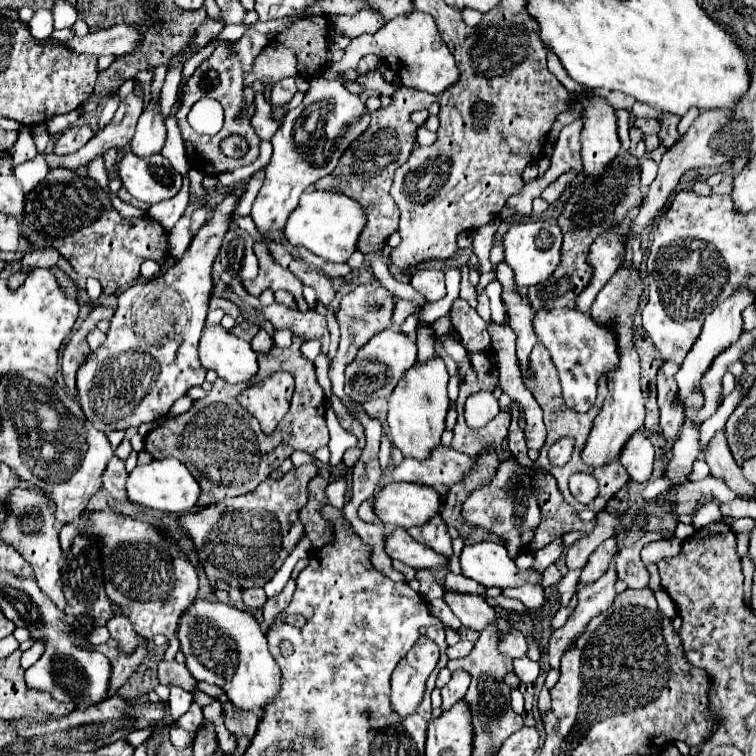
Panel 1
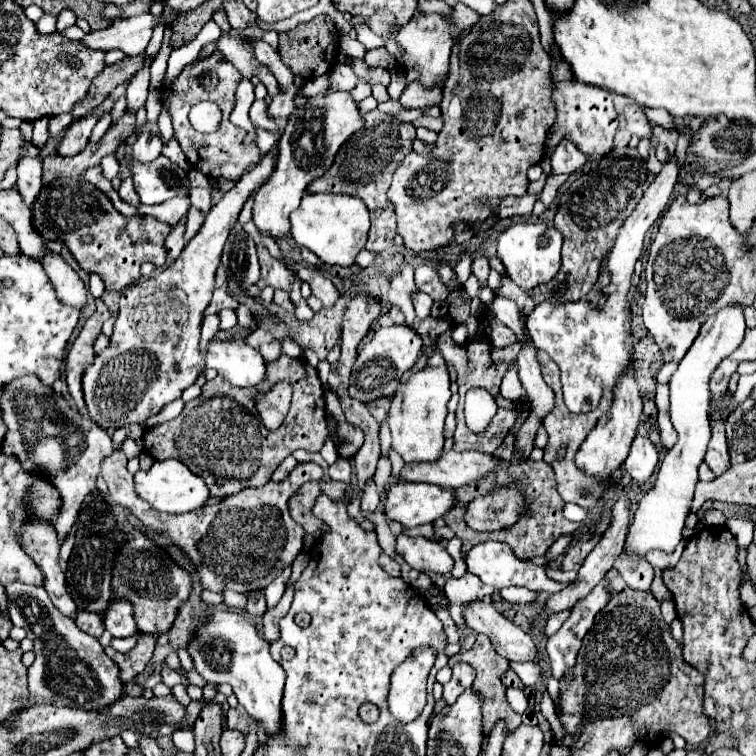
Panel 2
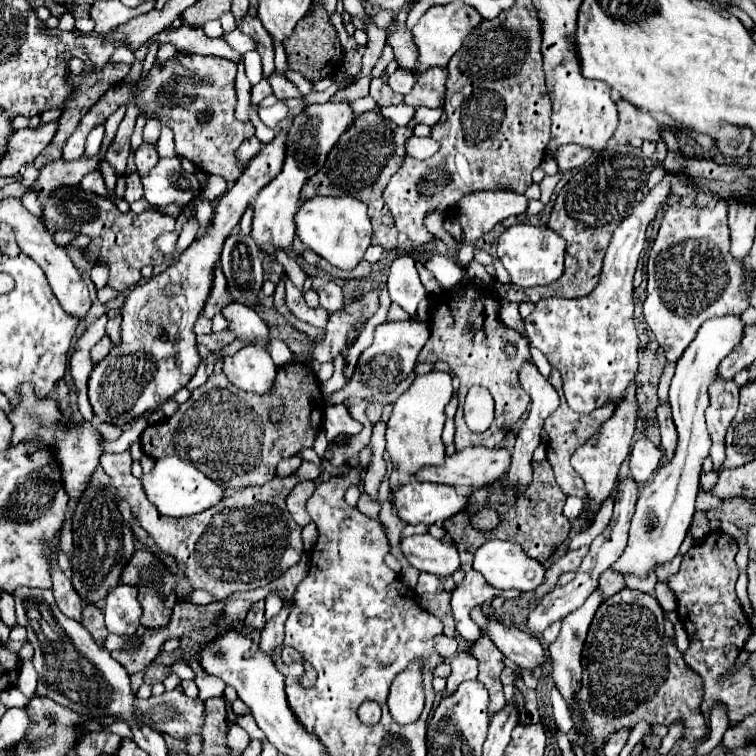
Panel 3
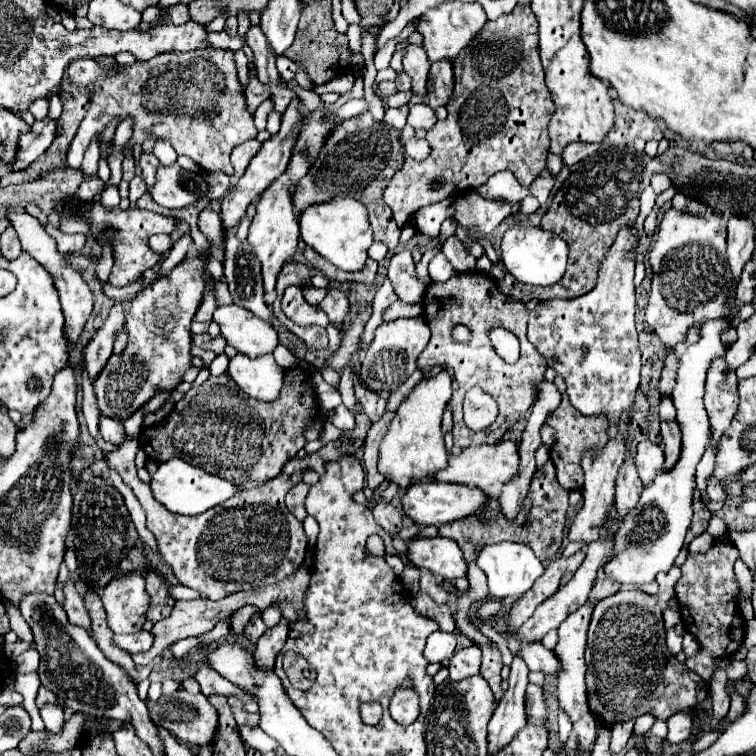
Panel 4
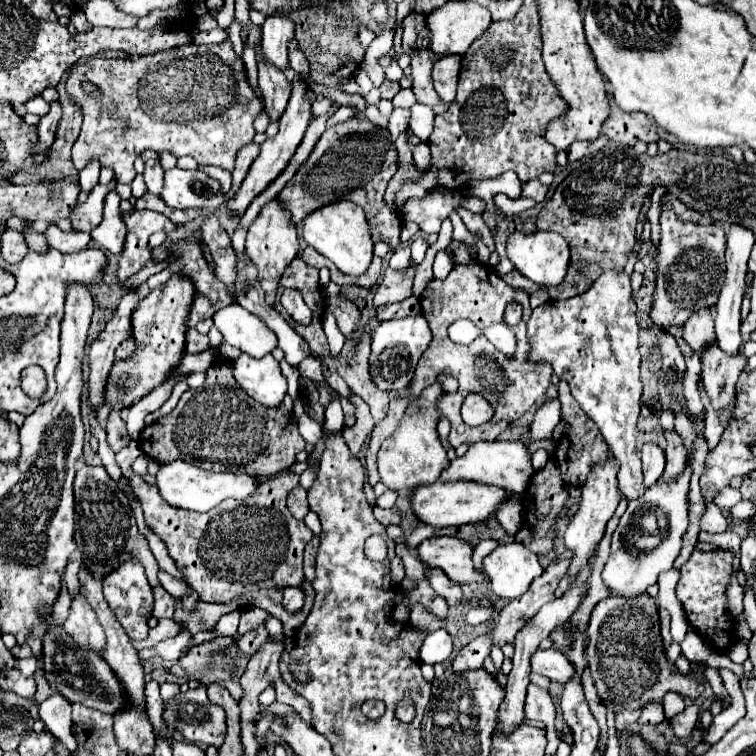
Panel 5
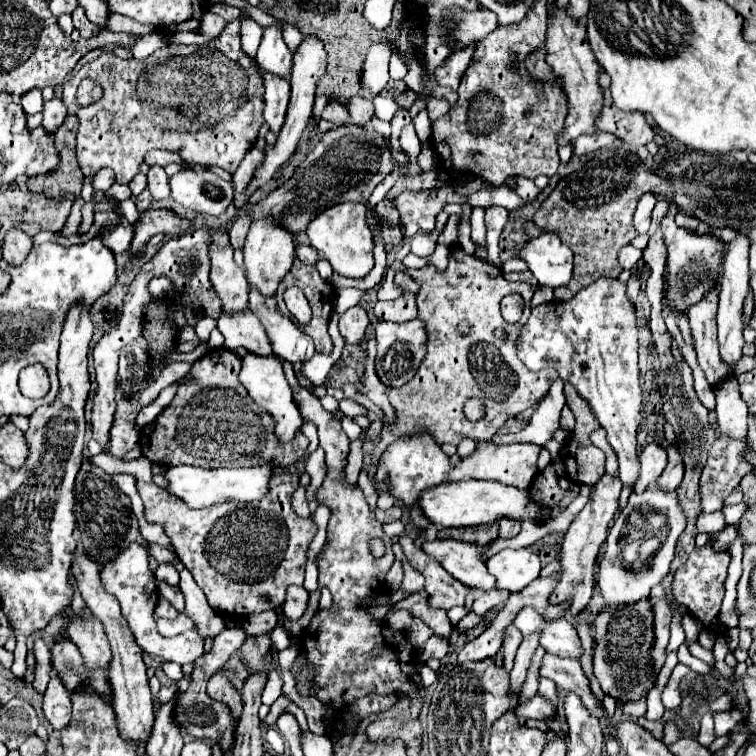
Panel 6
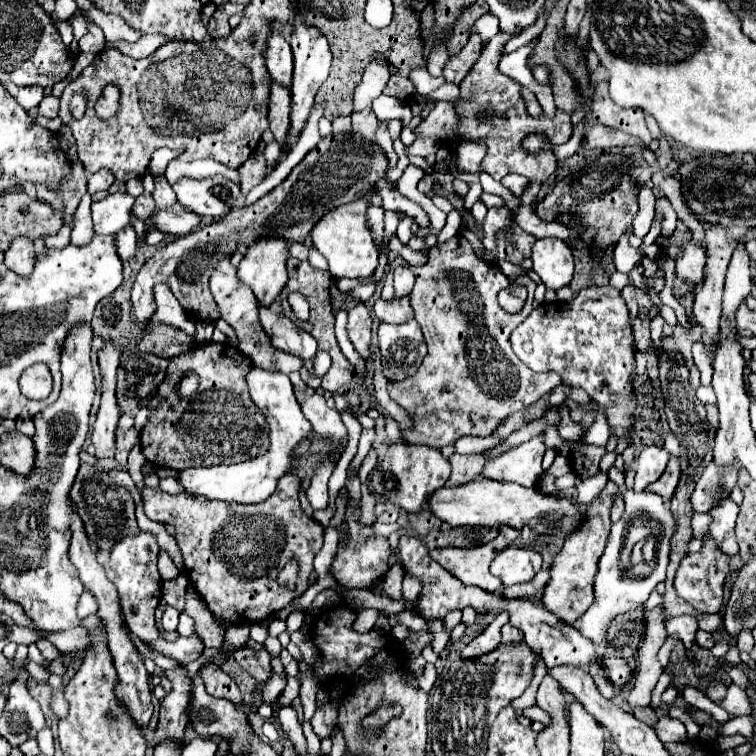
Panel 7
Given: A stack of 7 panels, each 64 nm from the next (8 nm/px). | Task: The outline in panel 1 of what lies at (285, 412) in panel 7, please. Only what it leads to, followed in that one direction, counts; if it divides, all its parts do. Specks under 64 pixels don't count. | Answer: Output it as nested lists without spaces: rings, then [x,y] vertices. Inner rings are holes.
[[[222,326],[202,332],[200,362],[230,384],[250,382],[258,372],[258,354],[246,340],[222,334]],[[162,458],[162,460],[152,460],[148,466],[136,466],[130,476],[128,476],[128,496],[132,502],[150,506],[154,510],[162,512],[186,512],[196,508],[198,498],[200,498],[200,484],[198,480],[190,474],[190,470],[176,458]]]

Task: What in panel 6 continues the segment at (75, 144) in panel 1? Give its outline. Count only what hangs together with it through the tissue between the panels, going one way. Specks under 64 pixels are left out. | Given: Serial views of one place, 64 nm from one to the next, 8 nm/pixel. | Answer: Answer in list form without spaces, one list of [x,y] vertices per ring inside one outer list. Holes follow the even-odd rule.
[[[236,20],[236,22],[228,24],[226,30],[224,30],[218,38],[214,38],[214,40],[210,40],[208,44],[202,44],[202,46],[198,46],[198,44],[190,44],[190,46],[184,46],[184,44],[168,44],[166,48],[160,48],[160,50],[156,50],[154,54],[150,54],[146,60],[134,60],[134,58],[122,60],[122,58],[118,58],[118,56],[114,56],[114,54],[110,54],[110,52],[108,52],[108,54],[102,54],[102,56],[98,56],[94,62],[84,64],[84,66],[64,84],[62,102],[64,102],[66,110],[68,110],[68,114],[70,114],[70,110],[74,110],[74,114],[78,116],[78,122],[80,122],[78,134],[76,134],[76,158],[78,158],[78,164],[80,164],[80,168],[82,168],[82,172],[84,172],[86,176],[92,176],[92,174],[96,174],[100,168],[108,166],[108,168],[112,168],[112,170],[116,172],[116,182],[118,182],[118,184],[128,184],[128,182],[140,172],[140,164],[142,164],[146,152],[152,150],[152,148],[168,148],[168,150],[172,150],[172,152],[180,152],[182,160],[186,160],[186,162],[220,166],[220,168],[224,168],[226,172],[234,174],[236,168],[238,168],[238,164],[242,162],[244,154],[254,146],[256,136],[258,136],[258,130],[260,130],[260,126],[264,124],[264,116],[262,116],[262,112],[264,112],[264,72],[260,70],[260,66],[256,64],[254,58],[250,58],[250,56],[246,56],[246,52],[242,52],[242,44],[240,44],[240,20]],[[84,78],[88,78],[88,80],[92,80],[92,82],[96,82],[96,84],[100,84],[100,86],[102,86],[102,96],[100,96],[96,102],[92,102],[90,106],[78,108],[76,102],[74,102],[74,96],[76,96],[76,90],[78,90],[78,86],[80,86],[80,82],[82,82]]]

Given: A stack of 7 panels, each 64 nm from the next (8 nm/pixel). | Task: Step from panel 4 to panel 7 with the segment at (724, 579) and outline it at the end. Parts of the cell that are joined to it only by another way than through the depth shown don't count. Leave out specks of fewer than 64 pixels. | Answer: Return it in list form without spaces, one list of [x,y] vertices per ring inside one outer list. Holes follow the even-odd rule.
[[[706,538],[704,548],[696,554],[686,556],[678,570],[676,570],[676,578],[674,578],[674,588],[678,592],[678,596],[682,600],[686,600],[688,604],[692,604],[696,610],[700,612],[718,612],[722,606],[722,588],[724,588],[724,578],[730,570],[730,560],[728,556],[716,556],[716,546],[712,544],[710,538]]]

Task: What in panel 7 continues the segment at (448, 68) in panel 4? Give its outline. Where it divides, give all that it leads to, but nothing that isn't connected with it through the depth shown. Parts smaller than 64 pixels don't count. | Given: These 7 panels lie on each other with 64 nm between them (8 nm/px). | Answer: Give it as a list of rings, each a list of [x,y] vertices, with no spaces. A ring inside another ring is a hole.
[[[472,34],[468,44],[448,60],[448,64],[444,66],[444,78],[448,82],[454,82],[454,84],[460,84],[464,80],[464,76],[472,70],[472,66],[476,64],[478,56],[480,56],[480,50],[482,50],[482,40],[480,40],[480,34]]]

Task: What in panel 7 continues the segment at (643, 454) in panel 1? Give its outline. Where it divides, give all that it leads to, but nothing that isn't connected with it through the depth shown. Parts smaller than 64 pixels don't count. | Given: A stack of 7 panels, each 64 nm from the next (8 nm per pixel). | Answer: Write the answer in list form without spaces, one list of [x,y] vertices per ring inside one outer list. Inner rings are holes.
[[[646,446],[640,452],[638,462],[636,462],[636,484],[634,484],[634,490],[642,492],[648,484],[656,482],[666,470],[668,458],[670,458],[670,454],[664,448]]]

